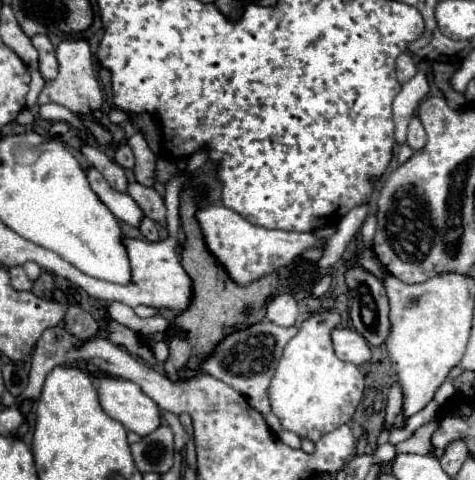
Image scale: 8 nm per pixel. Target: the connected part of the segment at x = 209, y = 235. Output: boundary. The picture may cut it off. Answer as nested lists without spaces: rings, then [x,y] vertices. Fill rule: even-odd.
[[[211,204],[197,211],[197,219],[201,223],[201,231],[205,231],[205,241],[209,243],[209,251],[229,267],[229,275],[237,279],[237,283],[251,283],[253,279],[261,279],[275,271],[277,267],[289,265],[303,251],[325,243],[317,239],[313,233],[293,233],[293,231],[269,231],[245,221],[239,213],[227,207],[213,207]]]

